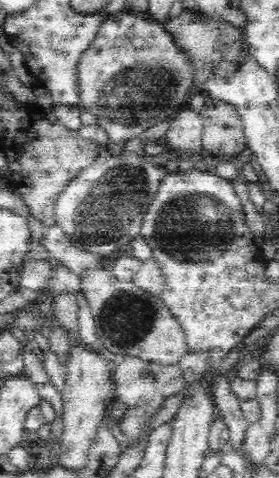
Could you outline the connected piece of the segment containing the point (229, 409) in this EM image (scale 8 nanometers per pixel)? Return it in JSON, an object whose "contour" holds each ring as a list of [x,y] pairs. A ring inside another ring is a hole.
{"contour":[[[220,376],[213,381],[214,395],[217,397],[217,416],[222,416],[223,421],[230,430],[230,445],[238,447],[244,439],[246,427],[249,425],[243,417],[241,403],[231,393],[231,387],[227,383],[227,377]]]}

